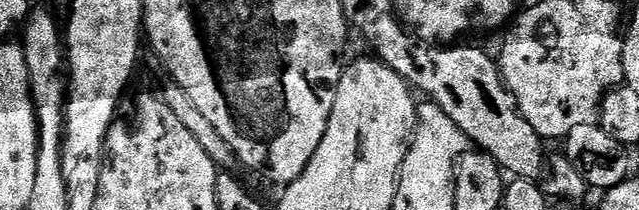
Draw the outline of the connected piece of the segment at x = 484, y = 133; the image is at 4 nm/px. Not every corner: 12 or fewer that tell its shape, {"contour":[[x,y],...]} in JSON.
{"contour":[[424,44],[401,72],[504,174],[539,179],[544,138],[483,49]]}

